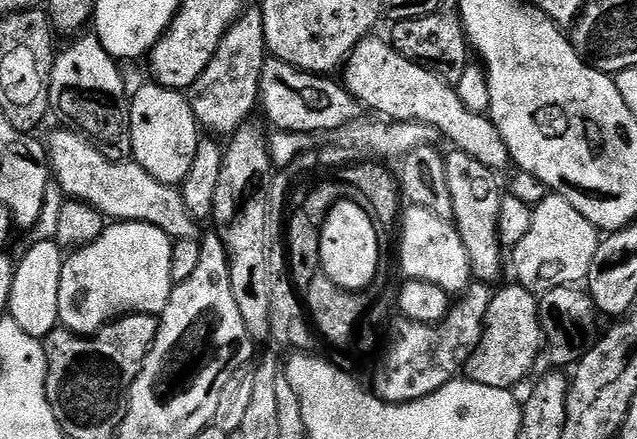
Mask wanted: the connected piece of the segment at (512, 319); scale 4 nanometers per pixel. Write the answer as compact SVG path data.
M511 284L501 285L490 300L490 308L484 317L484 335L474 348L472 355L465 360L462 371L463 377L474 384L486 384L486 388L502 388L515 391L516 385L536 366L536 357L541 357L544 342L544 328L540 321L540 298L527 290L525 286Z

